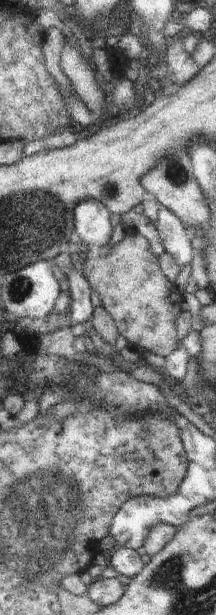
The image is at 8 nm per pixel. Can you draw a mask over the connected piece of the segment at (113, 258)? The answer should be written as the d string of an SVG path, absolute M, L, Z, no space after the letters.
M127 228L120 242L110 247L105 256L86 258L83 263L83 274L91 289L99 294L101 306L112 316L119 335L128 340L128 346L141 354L152 352L159 356L168 356L178 346L178 328L176 318L182 312L182 295L175 283L171 283L160 268L159 257L154 255L148 239L133 228Z

